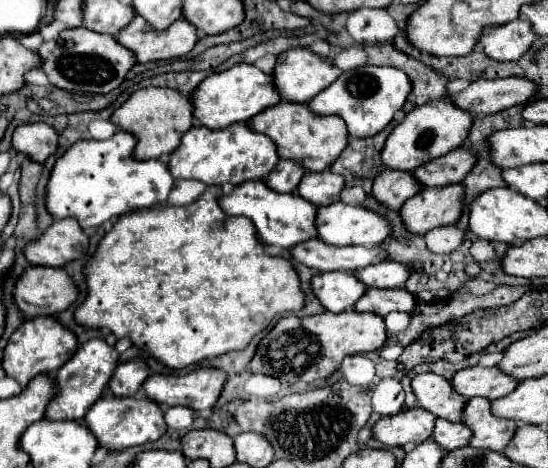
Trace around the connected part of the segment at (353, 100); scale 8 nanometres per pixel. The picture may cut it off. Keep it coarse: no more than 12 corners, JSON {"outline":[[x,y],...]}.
{"outline":[[392,66],[344,72],[308,102],[352,136],[390,124],[412,82]]}

